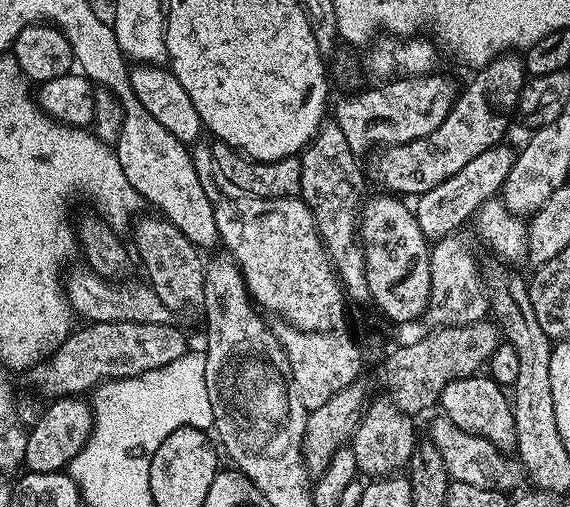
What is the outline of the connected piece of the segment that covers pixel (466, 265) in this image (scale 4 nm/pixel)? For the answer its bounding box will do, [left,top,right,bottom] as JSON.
[426,236,490,328]

